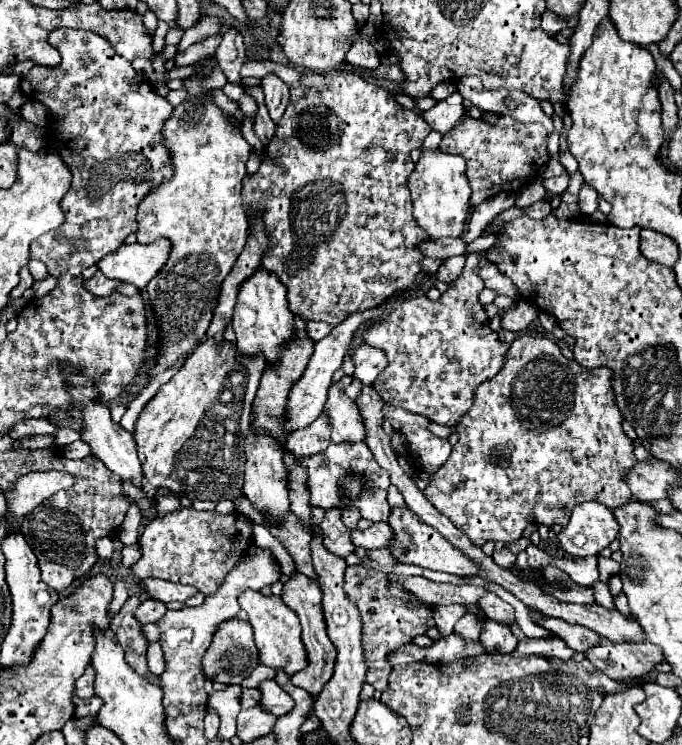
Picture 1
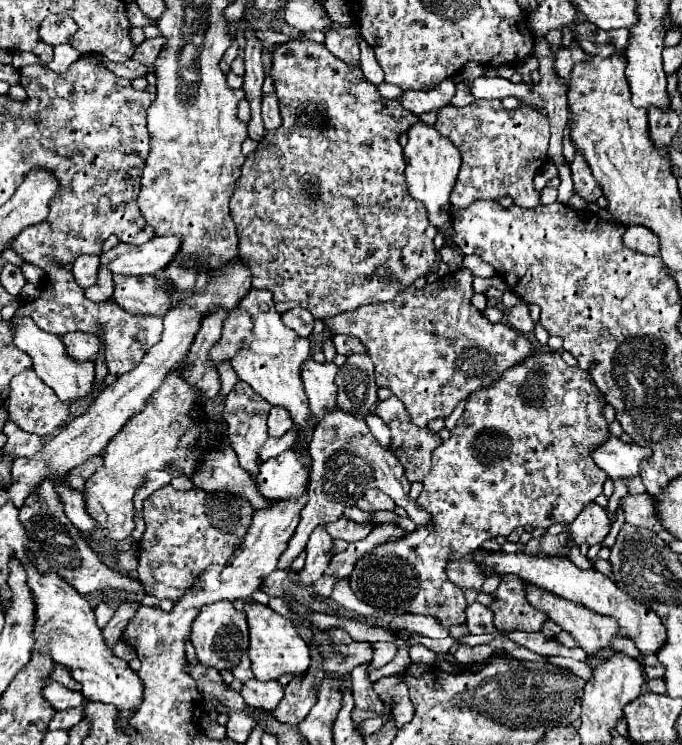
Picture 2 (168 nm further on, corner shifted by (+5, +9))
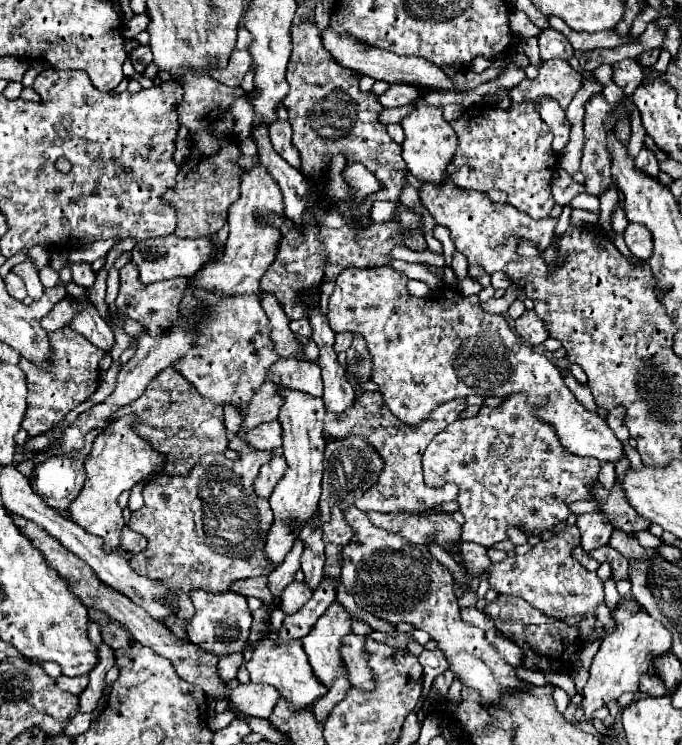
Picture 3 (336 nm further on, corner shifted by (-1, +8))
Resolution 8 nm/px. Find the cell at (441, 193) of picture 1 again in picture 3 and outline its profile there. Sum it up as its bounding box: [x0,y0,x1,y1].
[400,98,458,186]

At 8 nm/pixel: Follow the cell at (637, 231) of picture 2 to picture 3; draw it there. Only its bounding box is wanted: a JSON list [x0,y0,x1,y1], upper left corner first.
[624,224,654,260]

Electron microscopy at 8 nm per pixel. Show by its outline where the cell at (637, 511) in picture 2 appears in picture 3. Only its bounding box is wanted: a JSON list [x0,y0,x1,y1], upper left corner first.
[594,484,650,532]

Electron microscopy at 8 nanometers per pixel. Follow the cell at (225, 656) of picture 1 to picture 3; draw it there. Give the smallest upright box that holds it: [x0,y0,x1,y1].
[186,590,252,656]

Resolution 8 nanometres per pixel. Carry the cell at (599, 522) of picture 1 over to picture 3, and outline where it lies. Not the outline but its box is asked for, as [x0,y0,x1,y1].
[576,512,612,550]

